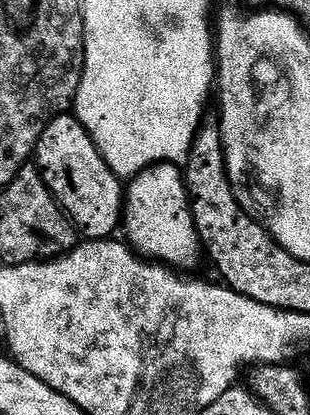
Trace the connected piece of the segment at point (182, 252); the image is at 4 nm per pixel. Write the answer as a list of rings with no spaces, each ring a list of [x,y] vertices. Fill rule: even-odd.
[[[154,163],[126,180],[121,231],[127,234],[126,242],[140,256],[172,269],[193,266],[199,255],[201,259],[199,235],[193,225],[191,204],[187,202],[187,184],[176,164]]]

